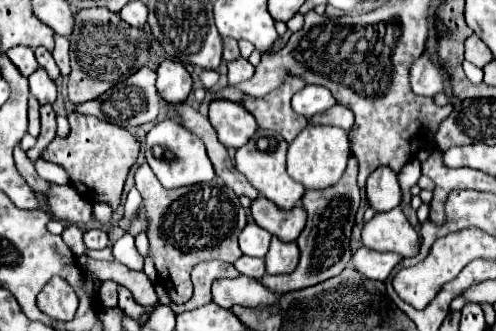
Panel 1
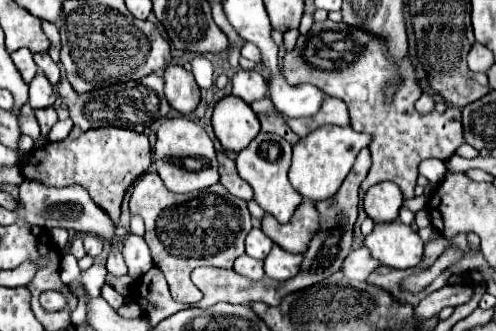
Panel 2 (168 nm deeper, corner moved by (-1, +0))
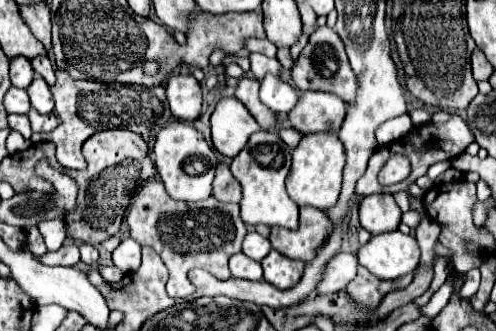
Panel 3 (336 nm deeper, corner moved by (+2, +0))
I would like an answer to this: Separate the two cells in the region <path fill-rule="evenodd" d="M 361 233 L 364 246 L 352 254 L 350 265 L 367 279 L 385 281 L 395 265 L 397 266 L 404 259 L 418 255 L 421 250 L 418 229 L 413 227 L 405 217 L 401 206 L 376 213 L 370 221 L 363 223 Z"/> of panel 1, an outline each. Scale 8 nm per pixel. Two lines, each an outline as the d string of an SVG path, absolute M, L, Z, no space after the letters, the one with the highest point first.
M401 206L386 212L376 213L370 221L363 223L362 243L368 249L397 253L409 259L421 250L418 229L405 217Z
M362 246L352 254L350 265L367 279L383 282L402 260L397 253L373 251Z

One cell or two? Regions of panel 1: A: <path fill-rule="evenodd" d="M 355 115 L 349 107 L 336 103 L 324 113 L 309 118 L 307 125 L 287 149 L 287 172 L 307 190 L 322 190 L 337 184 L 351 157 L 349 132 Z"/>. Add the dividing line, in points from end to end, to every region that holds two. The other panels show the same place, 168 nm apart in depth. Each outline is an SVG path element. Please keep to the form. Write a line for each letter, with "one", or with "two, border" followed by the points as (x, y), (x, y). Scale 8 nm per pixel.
A: two, border (309, 124), (340, 126), (348, 132)

